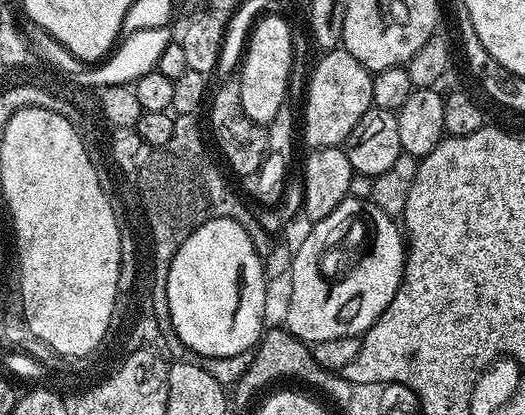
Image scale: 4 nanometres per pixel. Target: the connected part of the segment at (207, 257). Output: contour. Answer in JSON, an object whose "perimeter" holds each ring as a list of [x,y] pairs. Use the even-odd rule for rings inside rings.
{"perimeter":[[[231,218],[203,222],[179,246],[167,274],[167,306],[175,334],[199,356],[230,356],[261,339],[267,271],[248,232]]]}

